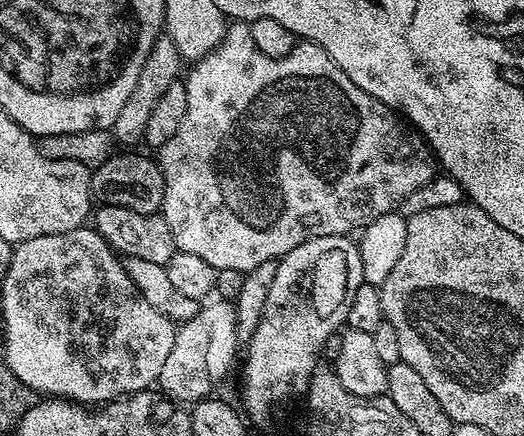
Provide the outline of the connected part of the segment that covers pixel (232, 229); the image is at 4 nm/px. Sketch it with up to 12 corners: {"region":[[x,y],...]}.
{"region":[[248,23],[156,153],[177,251],[252,274],[435,177],[323,50]]}

